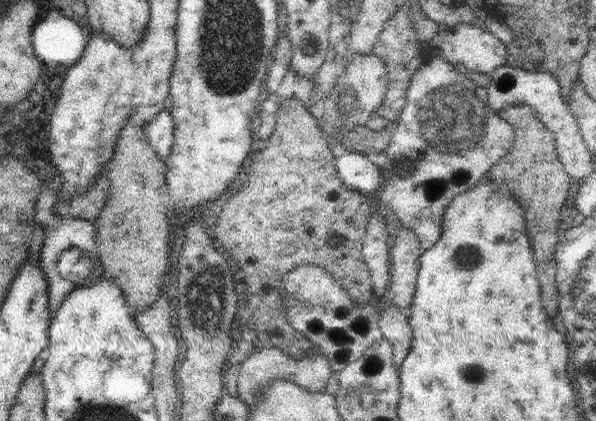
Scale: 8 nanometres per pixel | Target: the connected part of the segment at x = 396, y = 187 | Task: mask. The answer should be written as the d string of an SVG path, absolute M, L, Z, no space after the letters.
M436 55L431 58L426 64L422 64L419 70L413 74L411 78L410 86L407 90L406 104L402 109L400 116L398 117L397 123L394 125L393 134L391 134L391 142L387 146L386 151L382 153L382 160L380 162L380 170L383 174L381 177L380 188L387 188L387 184L391 182L391 191L385 197L385 207L384 209L389 213L397 215L398 225L401 225L409 230L413 230L417 234L419 244L423 251L434 246L434 244L439 240L442 233L442 219L445 211L447 210L449 202L451 199L461 192L467 191L467 189L473 188L475 185L479 184L481 180L488 174L490 168L501 159L513 145L515 139L515 132L513 127L505 121L498 112L494 112L488 106L488 91L483 86L477 86L476 82L467 78L463 74L460 74L453 67L453 63L447 62L445 58Z

